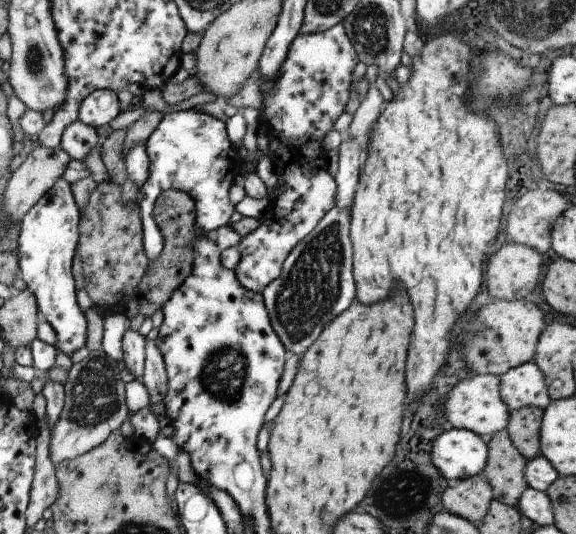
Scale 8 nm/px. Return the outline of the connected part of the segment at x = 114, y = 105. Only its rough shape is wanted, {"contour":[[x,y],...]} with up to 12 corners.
{"contour":[[96,90],[82,102],[79,119],[98,129],[122,108],[119,92]]}

